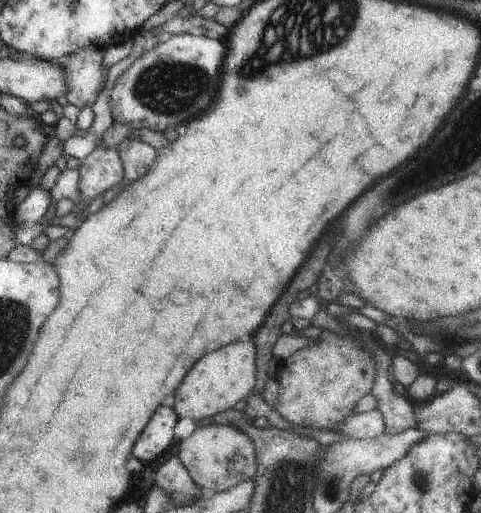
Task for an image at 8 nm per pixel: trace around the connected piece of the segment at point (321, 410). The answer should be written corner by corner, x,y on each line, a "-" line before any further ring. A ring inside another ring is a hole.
323,332
317,338
319,340
315,344
299,348
289,358
285,358
281,362
281,366
277,368
275,373
277,396
275,396
273,410
291,426
333,430
341,420
355,414
353,408
355,408
357,400
370,392
371,386
375,382
375,362
373,362
373,356
369,354
369,350
365,350
351,338
341,338
341,336
335,336
333,332

